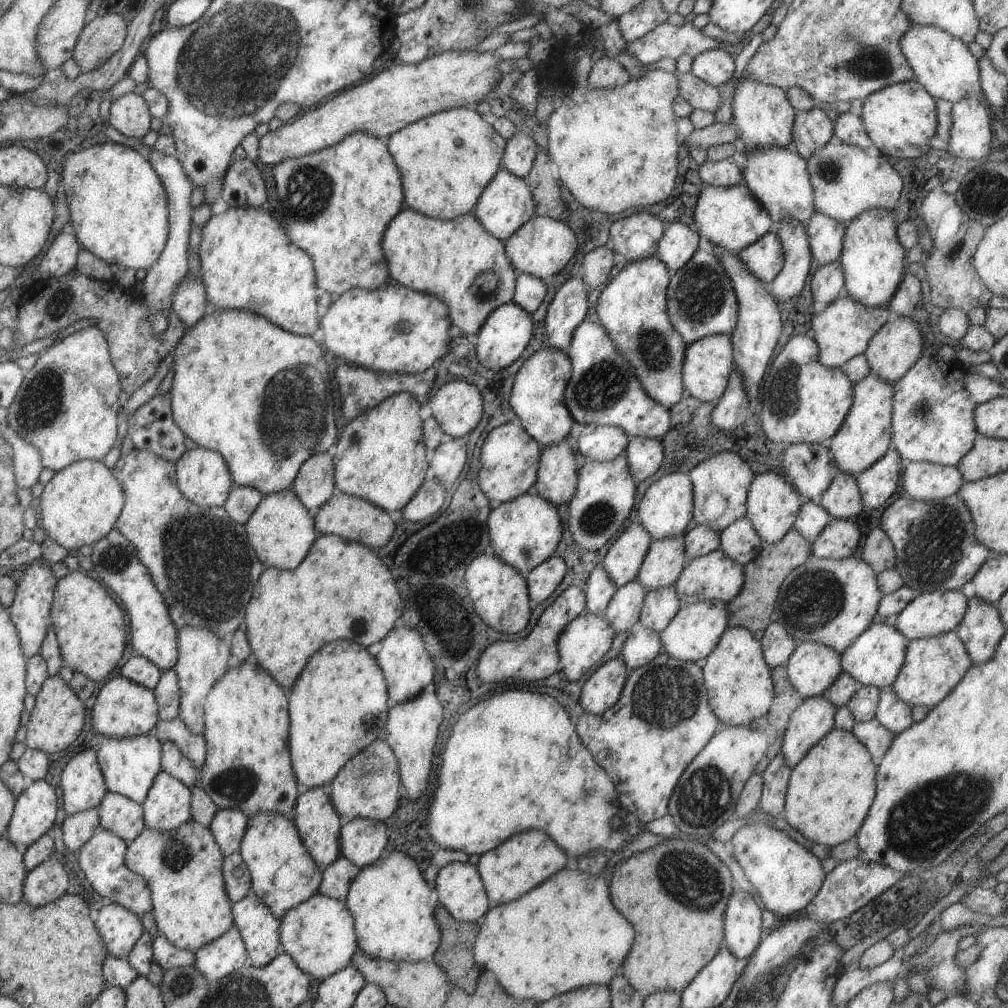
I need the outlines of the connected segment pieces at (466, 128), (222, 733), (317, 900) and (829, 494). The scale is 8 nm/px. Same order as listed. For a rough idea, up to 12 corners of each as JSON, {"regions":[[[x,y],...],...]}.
{"regions":[[[472,108],[387,138],[405,204],[473,211],[507,142]],[[253,660],[203,704],[200,788],[285,814],[300,795],[288,700]],[[317,892],[280,919],[295,966],[323,980],[355,952],[344,903]],[[838,471],[816,499],[832,518],[863,510],[856,477]]]}

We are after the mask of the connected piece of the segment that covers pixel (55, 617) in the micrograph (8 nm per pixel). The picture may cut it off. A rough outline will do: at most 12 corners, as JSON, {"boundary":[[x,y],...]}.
{"boundary":[[80,570],[55,584],[64,664],[93,683],[125,648],[121,608]]}

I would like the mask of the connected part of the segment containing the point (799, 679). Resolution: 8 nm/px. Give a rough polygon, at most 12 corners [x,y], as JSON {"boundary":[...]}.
{"boundary":[[797,644],[785,666],[804,699],[824,695],[842,671],[840,654]]}

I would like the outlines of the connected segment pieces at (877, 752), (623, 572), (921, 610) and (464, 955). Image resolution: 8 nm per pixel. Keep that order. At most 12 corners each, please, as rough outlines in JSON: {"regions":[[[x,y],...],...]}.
{"regions":[[[875,718],[850,731],[881,761],[894,738]],[[633,522],[601,566],[617,588],[635,580],[651,544]],[[959,589],[918,594],[894,628],[908,641],[959,626],[967,598]],[[434,908],[440,943],[432,956],[451,986],[471,995],[481,973],[479,926]]]}

